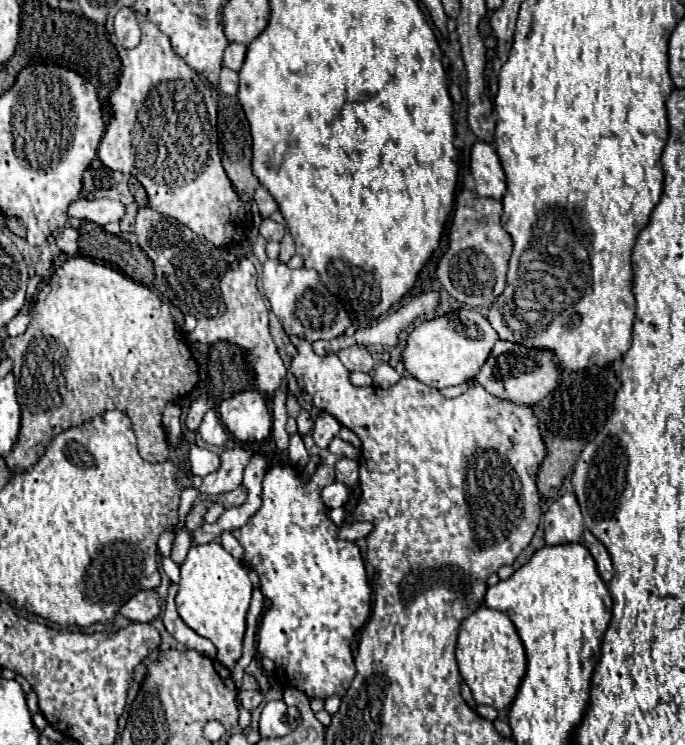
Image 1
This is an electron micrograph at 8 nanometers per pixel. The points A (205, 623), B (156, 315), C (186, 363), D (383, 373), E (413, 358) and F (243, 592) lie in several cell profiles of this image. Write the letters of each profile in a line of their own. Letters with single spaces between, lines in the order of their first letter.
A F
B C
D
E

